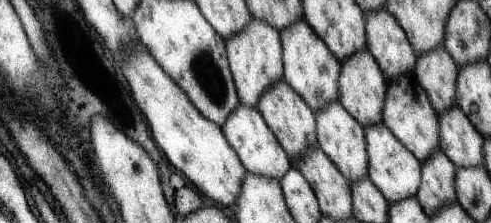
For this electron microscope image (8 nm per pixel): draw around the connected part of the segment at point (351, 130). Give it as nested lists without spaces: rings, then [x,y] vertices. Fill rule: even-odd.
[[[332,102],[316,115],[316,129],[318,132],[318,145],[326,152],[334,164],[342,170],[343,175],[351,184],[369,176],[367,141],[363,125],[341,103]]]

